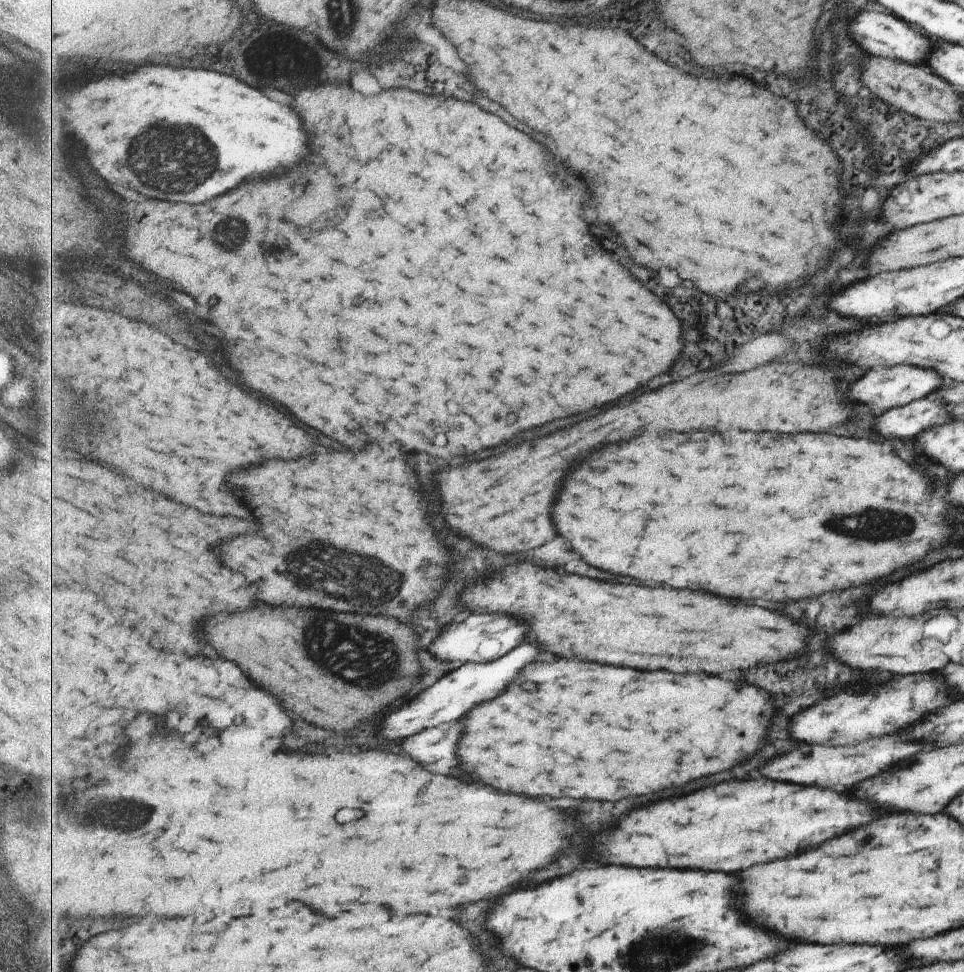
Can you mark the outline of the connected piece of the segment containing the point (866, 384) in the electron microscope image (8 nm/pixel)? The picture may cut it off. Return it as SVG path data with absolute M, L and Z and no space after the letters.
M895 365L892 367L877 367L863 372L858 377L853 388L849 390L849 398L861 402L863 406L869 406L873 412L879 410L879 414L893 407L898 407L912 400L926 397L933 392L935 387L940 387L941 378L936 372L909 365Z

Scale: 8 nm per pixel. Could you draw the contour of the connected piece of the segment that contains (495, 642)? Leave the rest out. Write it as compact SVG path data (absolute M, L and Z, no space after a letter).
M473 614L461 624L455 620L449 626L445 626L445 636L441 632L439 638L433 640L429 646L429 652L435 654L439 660L447 662L483 663L487 660L497 660L511 652L515 646L519 646L525 638L527 626L509 618L509 616L493 616L493 614Z

